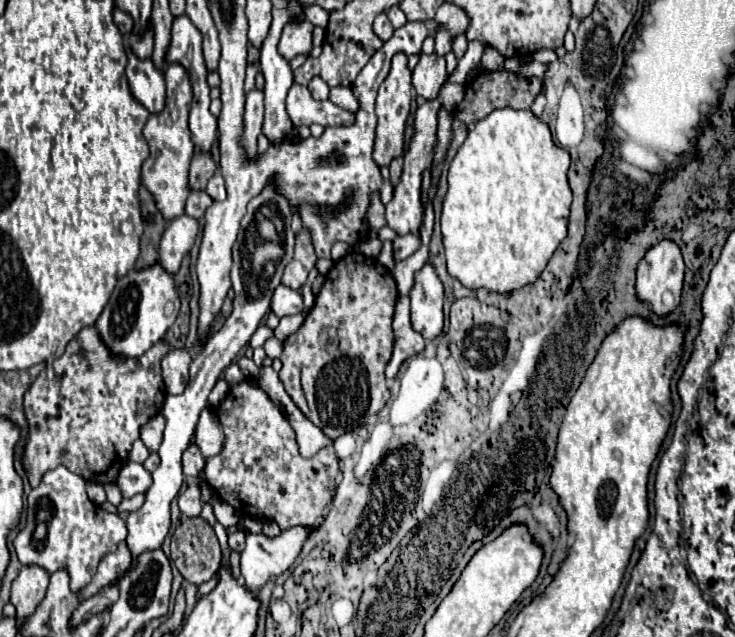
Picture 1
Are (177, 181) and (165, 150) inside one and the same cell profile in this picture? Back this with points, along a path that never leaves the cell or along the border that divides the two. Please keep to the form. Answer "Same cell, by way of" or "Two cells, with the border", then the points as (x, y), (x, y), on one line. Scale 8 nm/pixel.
Same cell, by way of (169, 168)

